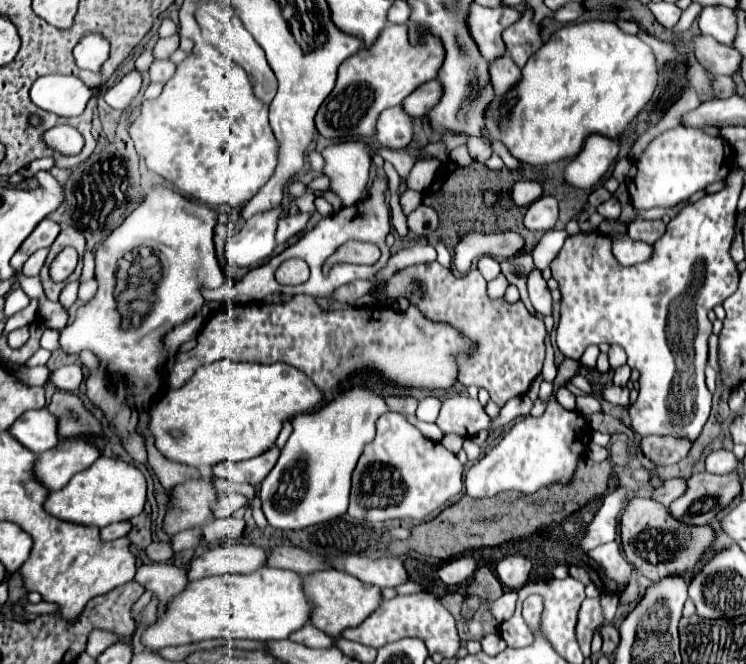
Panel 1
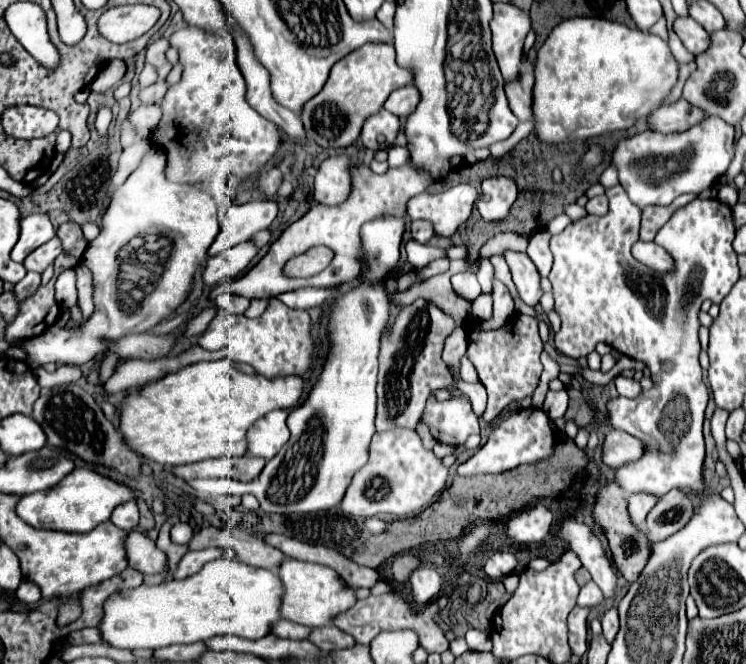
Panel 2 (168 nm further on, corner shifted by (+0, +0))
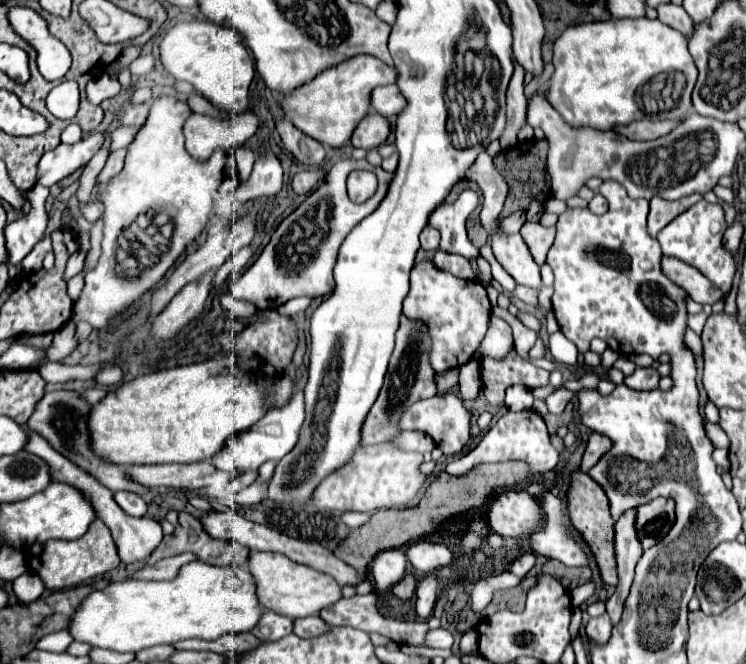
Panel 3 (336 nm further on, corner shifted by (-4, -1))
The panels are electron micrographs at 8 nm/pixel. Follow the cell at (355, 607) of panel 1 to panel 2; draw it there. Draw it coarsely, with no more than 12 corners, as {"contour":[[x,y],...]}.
{"contour":[[287,558],[285,620],[317,628],[355,604],[327,566]]}

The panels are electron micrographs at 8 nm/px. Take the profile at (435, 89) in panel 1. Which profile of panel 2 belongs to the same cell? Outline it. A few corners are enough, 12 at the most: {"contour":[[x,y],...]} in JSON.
{"contour":[[415,86],[393,90],[385,108],[401,120],[419,102]]}

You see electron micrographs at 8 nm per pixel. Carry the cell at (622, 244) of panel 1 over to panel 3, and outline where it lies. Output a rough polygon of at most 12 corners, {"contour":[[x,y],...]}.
{"contour":[[663,255],[665,277],[701,305],[723,297],[707,277],[681,259]]}

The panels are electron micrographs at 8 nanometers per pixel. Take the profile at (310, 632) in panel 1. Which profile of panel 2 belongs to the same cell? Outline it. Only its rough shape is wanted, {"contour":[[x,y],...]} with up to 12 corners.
{"contour":[[289,620],[273,624],[271,634],[291,640],[307,638],[311,628]]}

